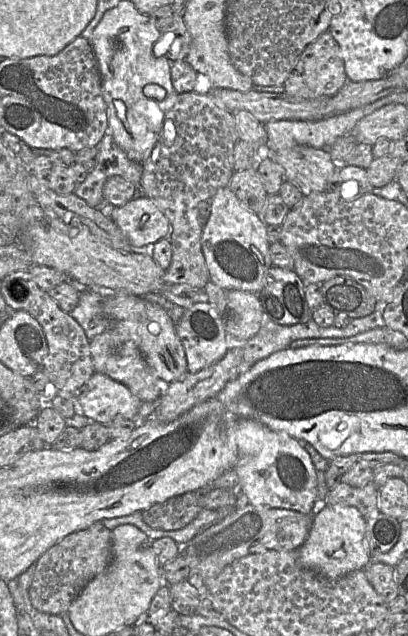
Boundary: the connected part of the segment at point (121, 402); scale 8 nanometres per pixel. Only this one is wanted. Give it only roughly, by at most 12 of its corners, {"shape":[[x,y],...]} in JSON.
{"shape":[[93,373],[77,391],[85,417],[135,421],[142,404],[126,386]]}

